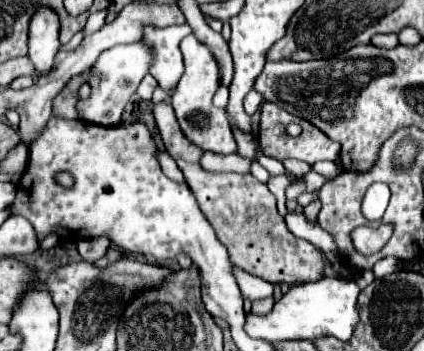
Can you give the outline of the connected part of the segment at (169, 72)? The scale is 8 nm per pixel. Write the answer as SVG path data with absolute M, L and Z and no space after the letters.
M189 23L177 25L177 27L165 27L165 29L149 29L149 27L145 29L145 41L151 41L155 51L151 75L157 79L159 87L167 93L173 93L173 89L177 87L185 71L179 43L187 35L193 35L193 29Z

